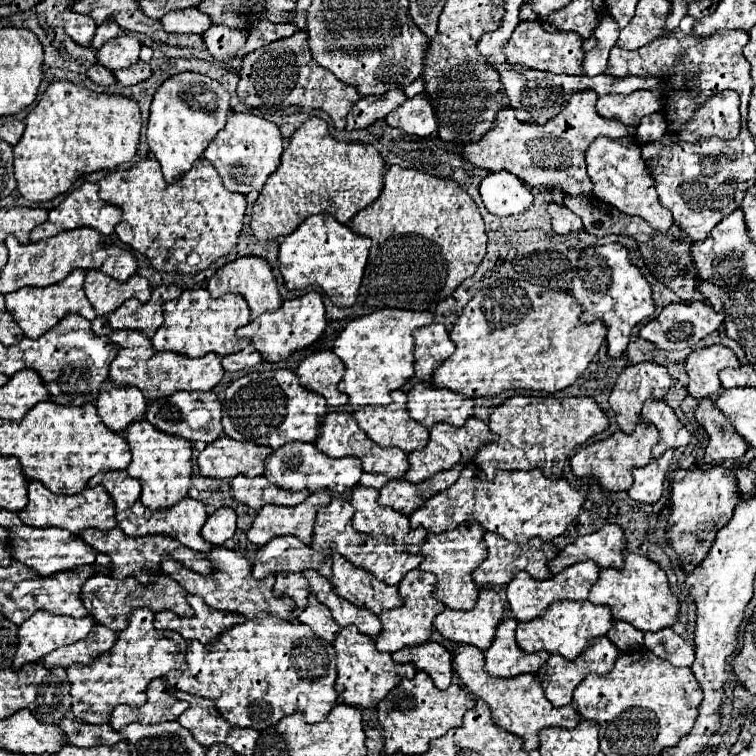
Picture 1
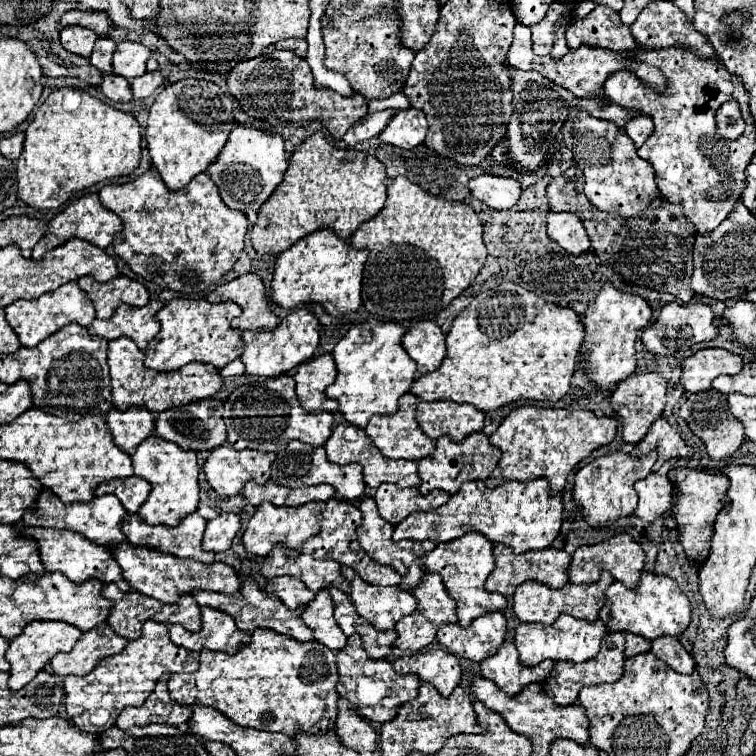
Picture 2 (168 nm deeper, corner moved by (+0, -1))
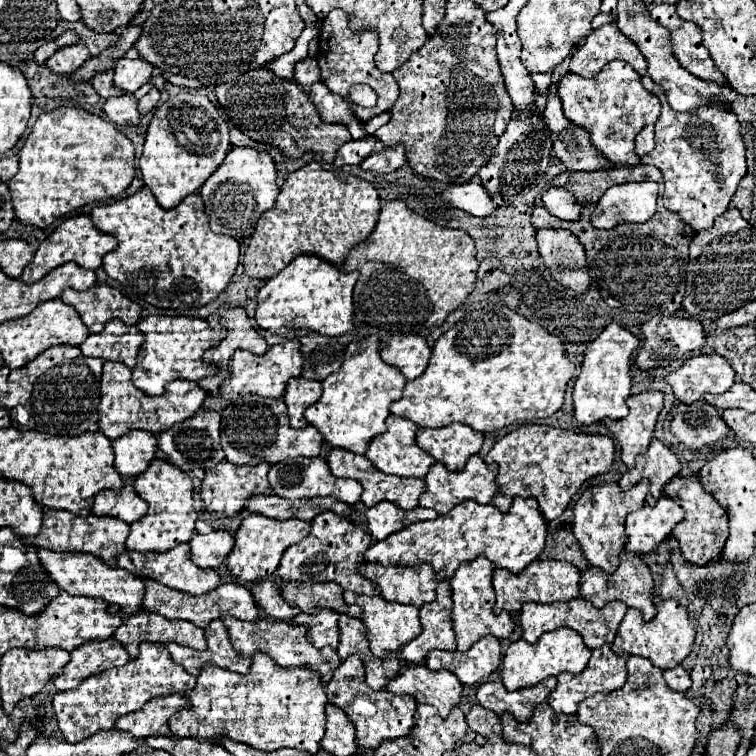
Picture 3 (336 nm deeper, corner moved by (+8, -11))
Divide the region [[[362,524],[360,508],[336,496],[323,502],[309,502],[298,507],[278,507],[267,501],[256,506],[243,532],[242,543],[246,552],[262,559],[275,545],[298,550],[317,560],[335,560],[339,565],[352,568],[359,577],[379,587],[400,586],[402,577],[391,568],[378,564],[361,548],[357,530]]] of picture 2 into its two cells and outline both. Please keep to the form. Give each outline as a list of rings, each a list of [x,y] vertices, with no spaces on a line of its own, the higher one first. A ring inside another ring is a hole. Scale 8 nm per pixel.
[[[338,496],[329,498],[323,505],[320,532],[305,541],[298,552],[317,560],[335,560],[341,566],[352,568],[362,580],[369,584],[379,587],[400,586],[402,577],[394,568],[378,564],[361,548],[357,537],[357,530],[361,524],[362,514],[359,507],[356,508],[350,501],[340,499]]]
[[[267,501],[256,506],[243,532],[242,543],[246,552],[262,559],[266,558],[275,545],[298,550],[305,541],[321,530],[323,502],[309,502],[298,507],[278,507]]]

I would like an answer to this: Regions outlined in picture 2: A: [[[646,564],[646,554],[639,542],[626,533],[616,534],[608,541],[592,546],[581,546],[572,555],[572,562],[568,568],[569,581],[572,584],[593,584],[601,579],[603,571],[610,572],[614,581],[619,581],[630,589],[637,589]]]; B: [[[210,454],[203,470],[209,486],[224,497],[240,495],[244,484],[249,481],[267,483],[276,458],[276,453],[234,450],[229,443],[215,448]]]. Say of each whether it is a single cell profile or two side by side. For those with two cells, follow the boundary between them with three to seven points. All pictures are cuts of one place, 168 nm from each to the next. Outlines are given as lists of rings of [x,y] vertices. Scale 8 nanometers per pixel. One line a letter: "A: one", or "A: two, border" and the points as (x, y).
A: one
B: one

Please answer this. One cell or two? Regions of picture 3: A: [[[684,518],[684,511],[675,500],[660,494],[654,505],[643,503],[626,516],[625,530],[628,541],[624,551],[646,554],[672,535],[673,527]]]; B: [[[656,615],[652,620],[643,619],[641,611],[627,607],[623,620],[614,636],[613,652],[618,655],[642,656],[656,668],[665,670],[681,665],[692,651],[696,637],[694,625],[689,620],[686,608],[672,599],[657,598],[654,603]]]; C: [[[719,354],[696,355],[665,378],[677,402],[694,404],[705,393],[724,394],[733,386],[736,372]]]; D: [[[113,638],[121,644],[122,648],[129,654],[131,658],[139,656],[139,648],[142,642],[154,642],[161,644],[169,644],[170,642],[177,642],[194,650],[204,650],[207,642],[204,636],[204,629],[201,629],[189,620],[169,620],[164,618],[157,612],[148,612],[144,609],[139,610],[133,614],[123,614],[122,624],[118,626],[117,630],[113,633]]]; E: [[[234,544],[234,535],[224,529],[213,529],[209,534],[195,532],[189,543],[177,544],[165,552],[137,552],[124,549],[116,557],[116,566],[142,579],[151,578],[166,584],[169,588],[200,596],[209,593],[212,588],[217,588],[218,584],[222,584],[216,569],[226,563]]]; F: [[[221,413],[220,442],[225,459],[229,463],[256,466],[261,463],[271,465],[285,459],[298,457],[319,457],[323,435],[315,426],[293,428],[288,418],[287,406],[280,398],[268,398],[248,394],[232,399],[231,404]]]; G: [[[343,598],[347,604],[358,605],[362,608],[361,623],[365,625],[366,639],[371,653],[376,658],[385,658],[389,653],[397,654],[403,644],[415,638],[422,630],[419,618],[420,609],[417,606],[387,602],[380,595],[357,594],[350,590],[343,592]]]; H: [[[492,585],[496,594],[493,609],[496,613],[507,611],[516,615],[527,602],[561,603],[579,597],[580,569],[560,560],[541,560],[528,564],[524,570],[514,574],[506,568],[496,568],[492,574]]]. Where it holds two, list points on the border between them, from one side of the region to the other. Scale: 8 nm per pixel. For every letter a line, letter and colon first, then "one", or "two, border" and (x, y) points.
A: one
B: one
C: one
D: one
E: two, border (189, 543), (190, 559), (198, 567), (215, 569)
F: one
G: one
H: one

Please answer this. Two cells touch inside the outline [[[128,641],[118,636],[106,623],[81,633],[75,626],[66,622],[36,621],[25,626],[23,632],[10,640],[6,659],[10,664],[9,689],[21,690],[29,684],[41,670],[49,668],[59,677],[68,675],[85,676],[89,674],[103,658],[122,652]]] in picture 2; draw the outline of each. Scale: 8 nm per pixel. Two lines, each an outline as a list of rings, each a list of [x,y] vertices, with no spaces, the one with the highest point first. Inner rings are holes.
[[[36,621],[25,626],[23,632],[10,640],[7,647],[6,659],[10,664],[9,689],[13,692],[21,690],[29,684],[41,670],[49,668],[51,659],[61,652],[67,653],[74,648],[82,633],[66,622]]]
[[[106,623],[82,633],[74,648],[51,659],[49,670],[59,677],[85,676],[103,658],[122,652],[128,641],[118,636]]]

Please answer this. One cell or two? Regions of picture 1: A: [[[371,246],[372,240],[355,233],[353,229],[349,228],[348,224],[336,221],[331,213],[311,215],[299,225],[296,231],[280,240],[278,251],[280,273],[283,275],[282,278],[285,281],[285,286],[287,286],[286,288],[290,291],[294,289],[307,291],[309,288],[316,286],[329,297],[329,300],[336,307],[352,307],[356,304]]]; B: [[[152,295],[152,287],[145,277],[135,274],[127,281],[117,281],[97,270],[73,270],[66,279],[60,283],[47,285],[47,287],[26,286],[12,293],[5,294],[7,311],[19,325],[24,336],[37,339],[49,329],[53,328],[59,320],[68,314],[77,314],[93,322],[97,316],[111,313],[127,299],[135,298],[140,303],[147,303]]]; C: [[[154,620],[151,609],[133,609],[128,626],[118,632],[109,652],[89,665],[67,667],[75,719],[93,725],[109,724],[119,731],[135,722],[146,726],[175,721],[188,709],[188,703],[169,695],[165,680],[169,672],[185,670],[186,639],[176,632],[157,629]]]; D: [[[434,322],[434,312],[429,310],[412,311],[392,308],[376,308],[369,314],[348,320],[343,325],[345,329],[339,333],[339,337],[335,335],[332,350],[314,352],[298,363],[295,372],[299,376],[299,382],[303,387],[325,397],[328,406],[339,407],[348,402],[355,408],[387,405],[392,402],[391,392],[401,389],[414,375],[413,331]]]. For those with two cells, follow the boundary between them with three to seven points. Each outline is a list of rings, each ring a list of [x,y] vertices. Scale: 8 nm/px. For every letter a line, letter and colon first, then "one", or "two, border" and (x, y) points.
A: one
B: two, border (86, 272), (83, 277), (84, 293), (98, 315)
C: two, border (164, 679), (154, 679), (147, 686), (145, 701), (140, 706), (117, 705), (108, 723)
D: two, border (332, 350), (344, 365), (343, 374), (337, 383), (337, 387), (348, 397), (348, 401)

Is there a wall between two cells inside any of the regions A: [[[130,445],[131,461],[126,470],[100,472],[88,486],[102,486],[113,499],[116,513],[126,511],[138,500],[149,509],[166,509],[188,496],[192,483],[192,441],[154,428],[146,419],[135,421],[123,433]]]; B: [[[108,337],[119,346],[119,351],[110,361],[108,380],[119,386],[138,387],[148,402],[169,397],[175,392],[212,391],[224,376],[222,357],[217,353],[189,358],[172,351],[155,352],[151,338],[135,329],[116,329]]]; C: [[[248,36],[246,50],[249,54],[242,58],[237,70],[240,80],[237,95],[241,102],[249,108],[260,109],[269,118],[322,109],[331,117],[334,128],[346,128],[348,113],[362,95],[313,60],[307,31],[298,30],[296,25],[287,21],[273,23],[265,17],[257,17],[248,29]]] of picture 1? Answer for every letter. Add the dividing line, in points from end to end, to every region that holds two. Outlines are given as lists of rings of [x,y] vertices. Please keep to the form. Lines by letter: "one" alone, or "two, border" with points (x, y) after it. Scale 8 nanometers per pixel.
A: two, border (126, 470), (129, 475), (139, 482), (140, 499)
B: one
C: two, border (298, 30), (288, 36), (256, 48), (249, 53)

